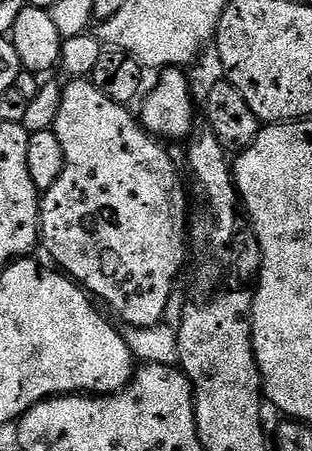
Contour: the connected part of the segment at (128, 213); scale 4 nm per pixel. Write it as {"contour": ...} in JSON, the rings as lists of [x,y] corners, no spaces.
{"contour":[[[74,76],[69,79],[70,83],[65,83],[62,86],[62,99],[60,100],[60,112],[56,112],[56,120],[53,124],[54,135],[56,136],[56,140],[60,140],[60,148],[64,152],[64,168],[60,172],[60,176],[56,180],[56,184],[52,184],[52,188],[48,188],[41,195],[40,201],[42,204],[42,228],[40,231],[40,246],[41,249],[46,249],[48,253],[50,253],[49,261],[53,263],[57,269],[61,270],[63,274],[74,279],[75,282],[78,283],[79,286],[82,287],[83,290],[89,292],[99,303],[107,302],[108,305],[111,306],[112,309],[115,310],[116,313],[119,314],[120,317],[123,318],[124,321],[128,322],[127,325],[130,326],[157,326],[159,323],[163,321],[162,318],[166,314],[166,309],[170,306],[170,297],[174,294],[174,281],[178,278],[178,273],[182,270],[182,265],[187,265],[188,262],[188,190],[186,194],[186,190],[182,187],[182,178],[178,175],[178,170],[174,167],[174,162],[170,159],[170,154],[165,150],[163,143],[159,141],[159,139],[155,138],[154,135],[149,134],[144,127],[142,127],[141,121],[137,117],[134,118],[129,114],[127,107],[120,102],[112,101],[108,96],[104,96],[104,92],[100,92],[100,88],[96,88],[94,83],[90,81],[89,77],[86,76]]]}

